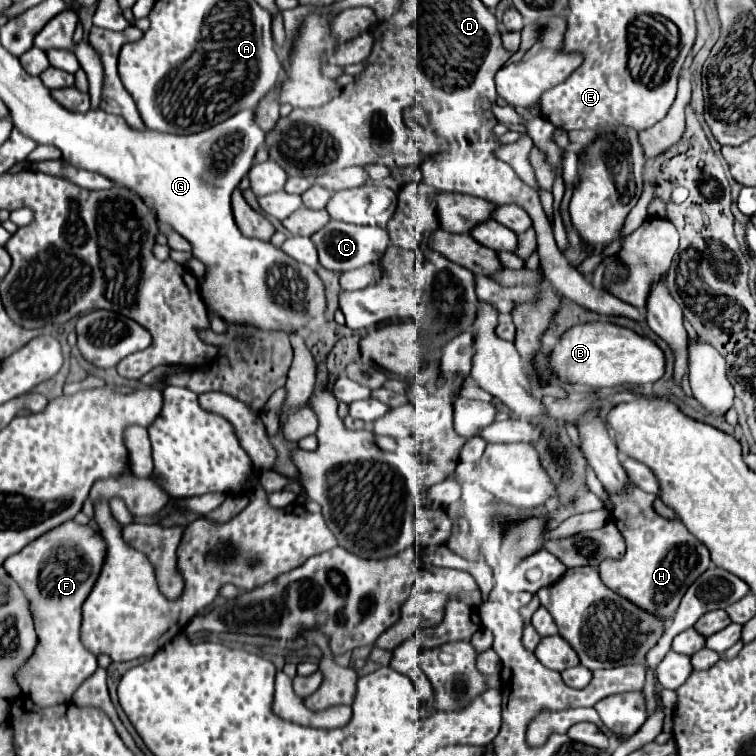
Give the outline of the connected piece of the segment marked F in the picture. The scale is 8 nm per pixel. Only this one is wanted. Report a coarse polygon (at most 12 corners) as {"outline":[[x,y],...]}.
{"outline":[[66,520],[4,568],[36,614],[15,675],[36,706],[68,704],[96,656],[80,608],[106,560]]}

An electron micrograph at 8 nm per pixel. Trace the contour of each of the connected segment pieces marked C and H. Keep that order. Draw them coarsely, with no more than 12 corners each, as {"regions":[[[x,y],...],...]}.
{"regions":[[[330,220],[312,242],[320,266],[346,272],[382,258],[384,228]],[[630,484],[610,496],[628,550],[600,578],[670,624],[710,552]]]}

